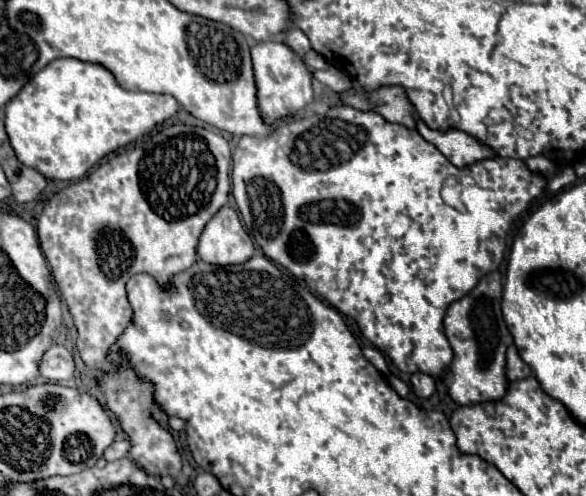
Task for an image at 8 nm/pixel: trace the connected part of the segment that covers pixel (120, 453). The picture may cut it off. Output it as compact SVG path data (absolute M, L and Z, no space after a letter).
M113 441L111 447L107 447L107 451L103 453L103 459L105 459L105 461L123 459L123 457L127 455L127 449L129 449L129 443L127 443L127 441Z

